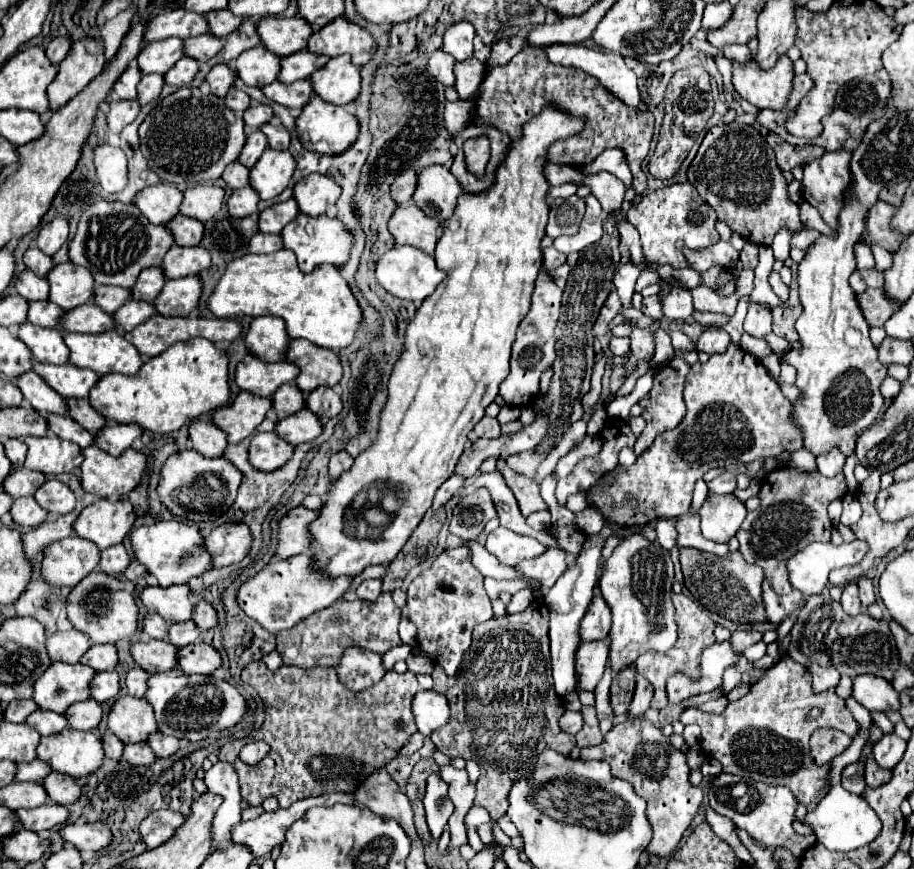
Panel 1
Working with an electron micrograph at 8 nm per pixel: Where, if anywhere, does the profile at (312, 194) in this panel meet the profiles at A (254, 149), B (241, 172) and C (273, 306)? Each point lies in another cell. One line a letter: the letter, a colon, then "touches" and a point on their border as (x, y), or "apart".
A: apart
B: apart
C: apart

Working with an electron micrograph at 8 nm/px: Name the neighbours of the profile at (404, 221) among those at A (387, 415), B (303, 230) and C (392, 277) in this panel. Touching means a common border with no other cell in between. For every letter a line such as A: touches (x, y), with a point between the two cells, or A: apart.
A: touches (437, 239)
B: apart
C: touches (415, 247)

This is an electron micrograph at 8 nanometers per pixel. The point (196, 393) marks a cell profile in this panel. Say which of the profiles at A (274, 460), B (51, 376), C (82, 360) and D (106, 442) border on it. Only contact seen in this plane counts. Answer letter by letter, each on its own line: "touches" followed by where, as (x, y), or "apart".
A: apart
B: touches (92, 386)
C: touches (123, 373)
D: touches (127, 424)

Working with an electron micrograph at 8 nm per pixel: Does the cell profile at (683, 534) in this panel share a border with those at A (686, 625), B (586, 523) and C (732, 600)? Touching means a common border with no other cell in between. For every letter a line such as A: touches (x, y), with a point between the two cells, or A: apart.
A: apart
B: apart
C: touches (704, 551)

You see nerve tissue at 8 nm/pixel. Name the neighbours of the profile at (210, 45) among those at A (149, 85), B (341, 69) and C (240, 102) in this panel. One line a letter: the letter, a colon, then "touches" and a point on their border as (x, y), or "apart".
A: apart
B: apart
C: apart

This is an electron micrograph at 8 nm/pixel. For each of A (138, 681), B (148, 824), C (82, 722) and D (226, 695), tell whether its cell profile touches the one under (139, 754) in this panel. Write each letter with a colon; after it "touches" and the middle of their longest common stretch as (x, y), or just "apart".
A: apart
B: apart
C: apart
D: apart

